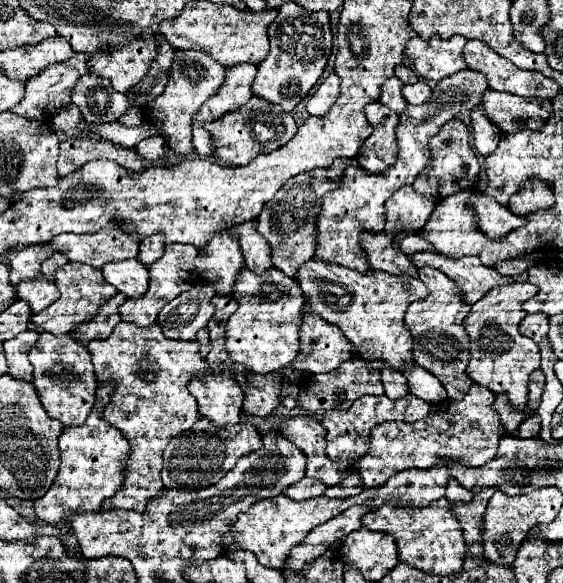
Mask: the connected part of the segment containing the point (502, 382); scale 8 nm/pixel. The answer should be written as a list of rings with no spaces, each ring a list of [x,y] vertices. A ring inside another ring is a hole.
[[[530,282],[502,284],[484,294],[464,320],[466,332],[470,336],[470,362],[466,368],[468,376],[472,382],[486,386],[496,394],[506,394],[510,406],[524,412],[524,418],[534,414],[528,408],[528,378],[534,370],[540,368],[540,350],[534,340],[518,332],[518,324],[526,316],[522,304],[534,294],[538,294],[538,288]]]

